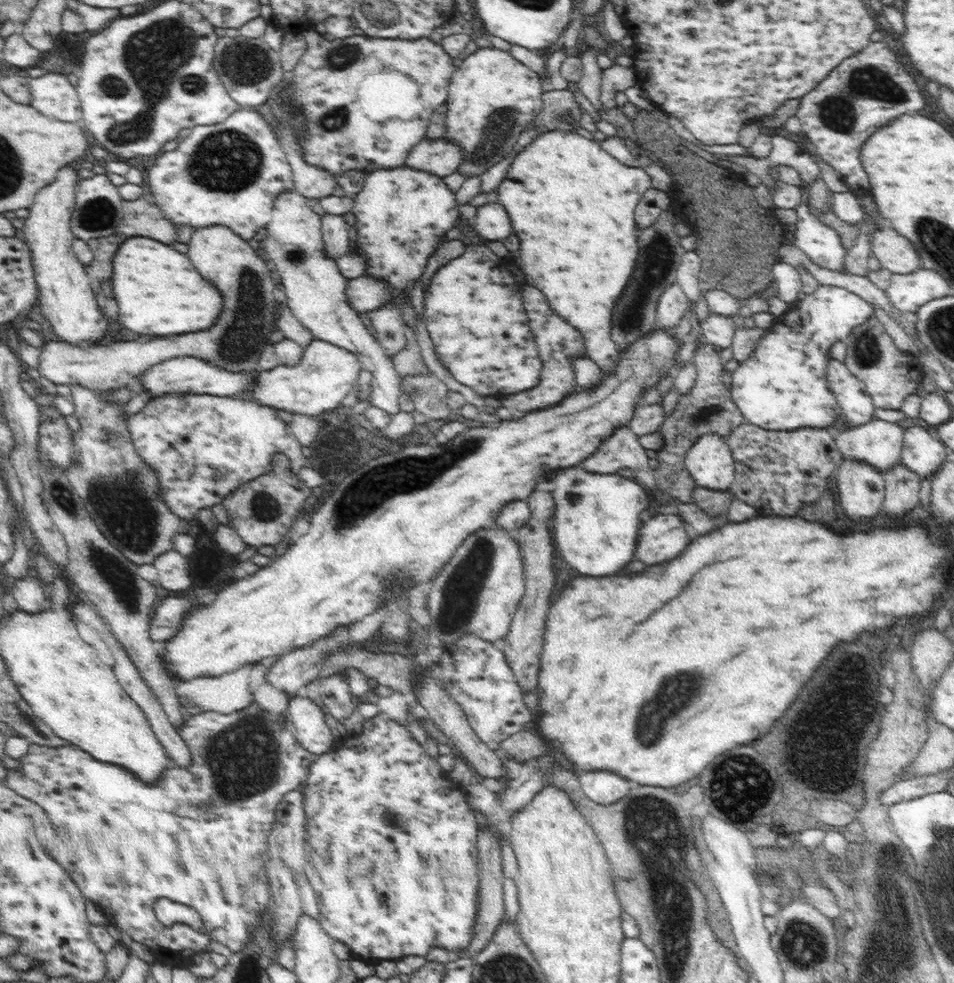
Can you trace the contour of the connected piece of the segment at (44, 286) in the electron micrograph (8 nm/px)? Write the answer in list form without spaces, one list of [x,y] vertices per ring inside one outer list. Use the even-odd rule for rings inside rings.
[[[71,165],[63,166],[56,178],[36,193],[34,204],[29,208],[29,216],[21,229],[35,270],[40,317],[48,320],[58,340],[82,348],[88,344],[102,344],[102,339],[109,333],[109,326],[90,287],[85,266],[74,254],[75,236],[71,229],[71,216],[78,184],[76,171]]]

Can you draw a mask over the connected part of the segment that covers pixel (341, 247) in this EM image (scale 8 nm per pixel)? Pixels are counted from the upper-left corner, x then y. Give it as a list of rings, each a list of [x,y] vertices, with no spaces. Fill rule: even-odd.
[[[325,214],[321,217],[324,250],[336,261],[348,252],[350,246],[350,225],[343,215]]]

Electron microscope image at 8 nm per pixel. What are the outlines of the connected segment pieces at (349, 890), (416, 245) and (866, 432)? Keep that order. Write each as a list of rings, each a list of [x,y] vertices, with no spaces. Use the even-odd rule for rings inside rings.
[[[378,713],[374,717],[364,720],[360,734],[354,735],[352,740],[346,740],[334,751],[328,751],[316,757],[316,760],[309,766],[308,778],[304,783],[308,795],[304,803],[307,817],[306,830],[310,834],[308,864],[312,864],[312,872],[305,873],[305,875],[308,880],[312,880],[312,888],[316,888],[315,898],[322,928],[335,941],[343,942],[350,947],[353,956],[364,962],[395,961],[406,956],[426,957],[432,948],[437,947],[454,953],[468,949],[474,938],[474,922],[478,916],[479,880],[482,876],[478,870],[478,820],[476,820],[473,809],[464,800],[462,786],[448,778],[447,772],[440,767],[437,759],[430,756],[424,745],[420,745],[414,739],[407,726],[388,718],[384,713]],[[352,832],[356,832],[356,836],[360,836],[360,838],[356,838],[354,842],[352,842],[352,838],[348,838],[348,844],[346,844],[346,836],[350,836]]]
[[[404,165],[367,173],[364,186],[353,196],[353,201],[356,245],[367,256],[364,275],[385,280],[391,286],[388,301],[401,306],[400,292],[419,280],[428,258],[440,246],[442,236],[457,224],[460,212],[455,193],[446,187],[441,176]]]
[[[872,419],[836,434],[835,443],[843,458],[868,462],[884,474],[900,464],[904,430],[898,423]]]

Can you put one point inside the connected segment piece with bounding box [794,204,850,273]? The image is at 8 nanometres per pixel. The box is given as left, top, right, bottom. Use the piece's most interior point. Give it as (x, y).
(823, 245)

